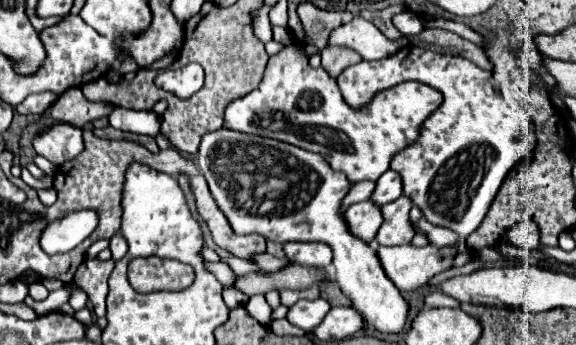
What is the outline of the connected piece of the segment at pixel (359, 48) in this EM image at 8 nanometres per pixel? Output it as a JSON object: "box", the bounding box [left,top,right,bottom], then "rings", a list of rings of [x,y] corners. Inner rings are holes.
{"box":[330,16,408,60],"rings":[[[356,16],[352,22],[336,28],[330,36],[330,46],[348,46],[364,60],[380,60],[392,56],[408,44],[408,38],[388,40],[372,22]]]}

